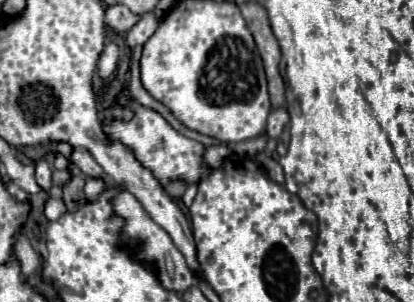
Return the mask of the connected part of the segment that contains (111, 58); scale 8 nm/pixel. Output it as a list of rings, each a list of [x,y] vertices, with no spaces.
[[[108,43],[98,61],[100,79],[110,79],[116,71],[116,63],[118,63],[118,47],[116,47],[116,43]]]

